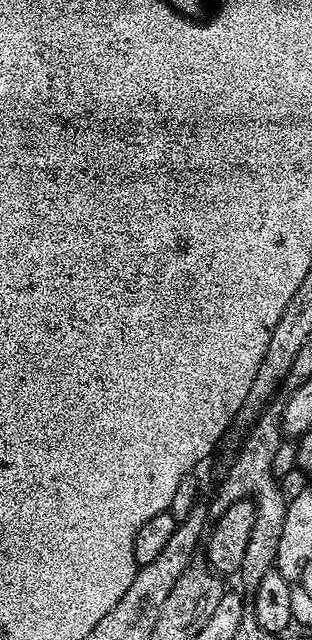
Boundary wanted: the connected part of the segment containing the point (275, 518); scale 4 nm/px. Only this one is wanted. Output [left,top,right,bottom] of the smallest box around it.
[218,469,288,593]

